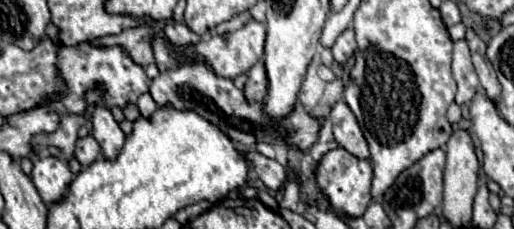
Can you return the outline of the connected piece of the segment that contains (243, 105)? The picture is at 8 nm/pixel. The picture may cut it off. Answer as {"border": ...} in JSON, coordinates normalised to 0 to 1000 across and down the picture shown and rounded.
{"border":[[[393,279],[354,288],[346,306],[315,314],[296,349],[292,410],[307,463],[339,463],[346,480],[381,480],[401,524],[428,550],[467,646],[498,655],[502,620],[518,629],[556,629],[564,646],[580,646],[599,664],[626,568],[626,515],[615,515],[591,480],[584,437],[576,445],[568,498],[537,524],[514,498],[514,445],[482,445],[475,402],[451,367],[447,341],[424,332]]]}

